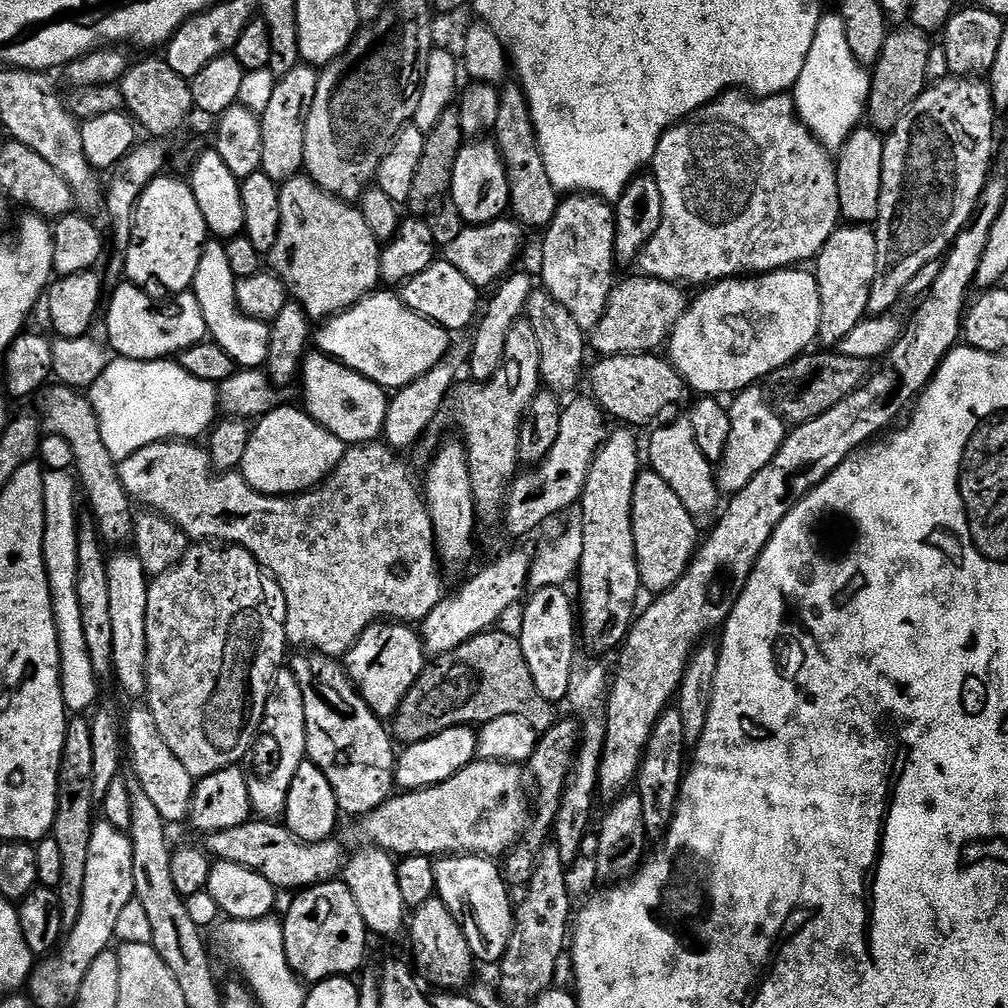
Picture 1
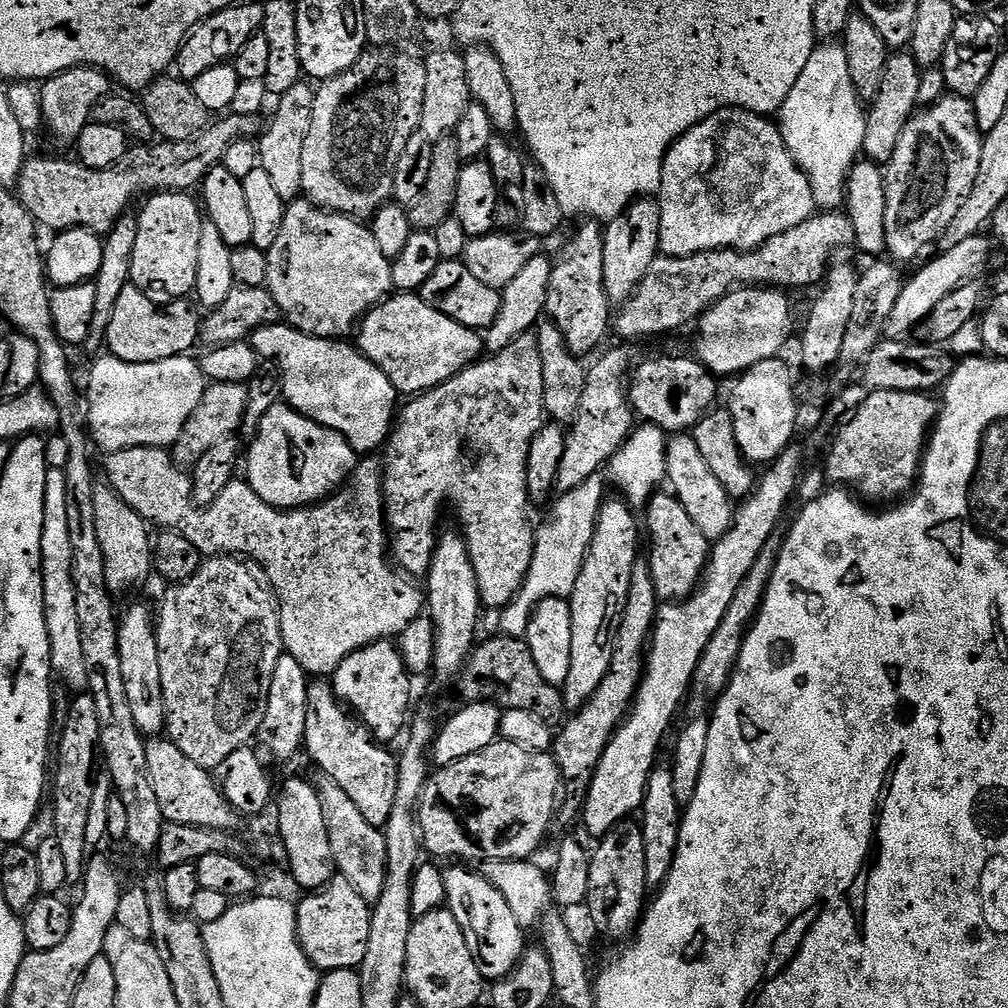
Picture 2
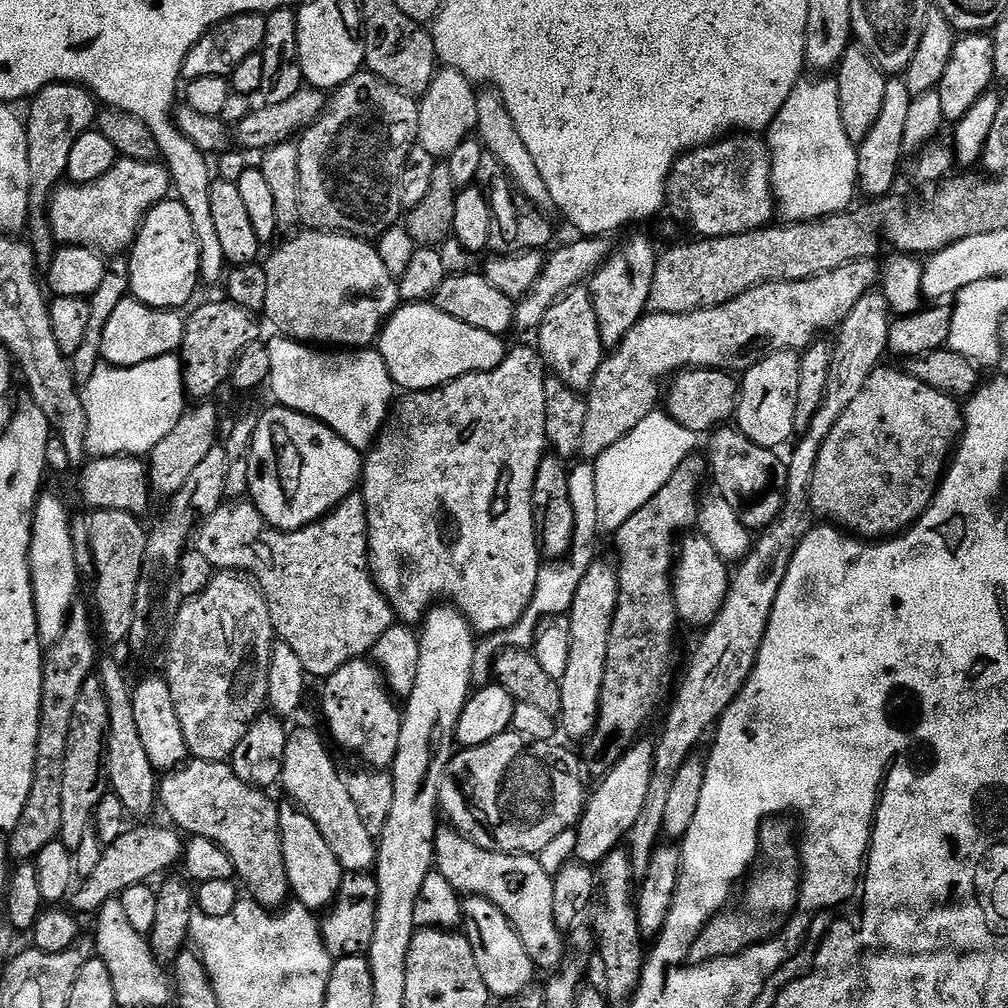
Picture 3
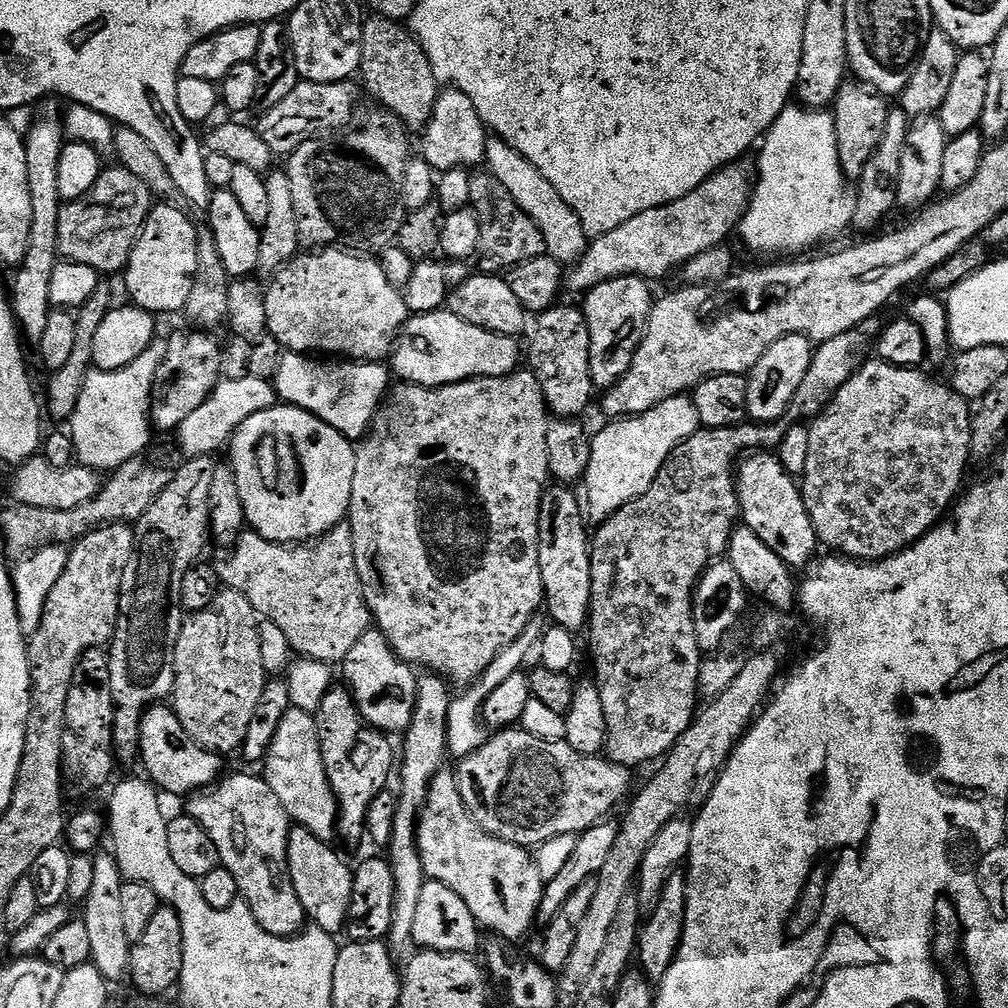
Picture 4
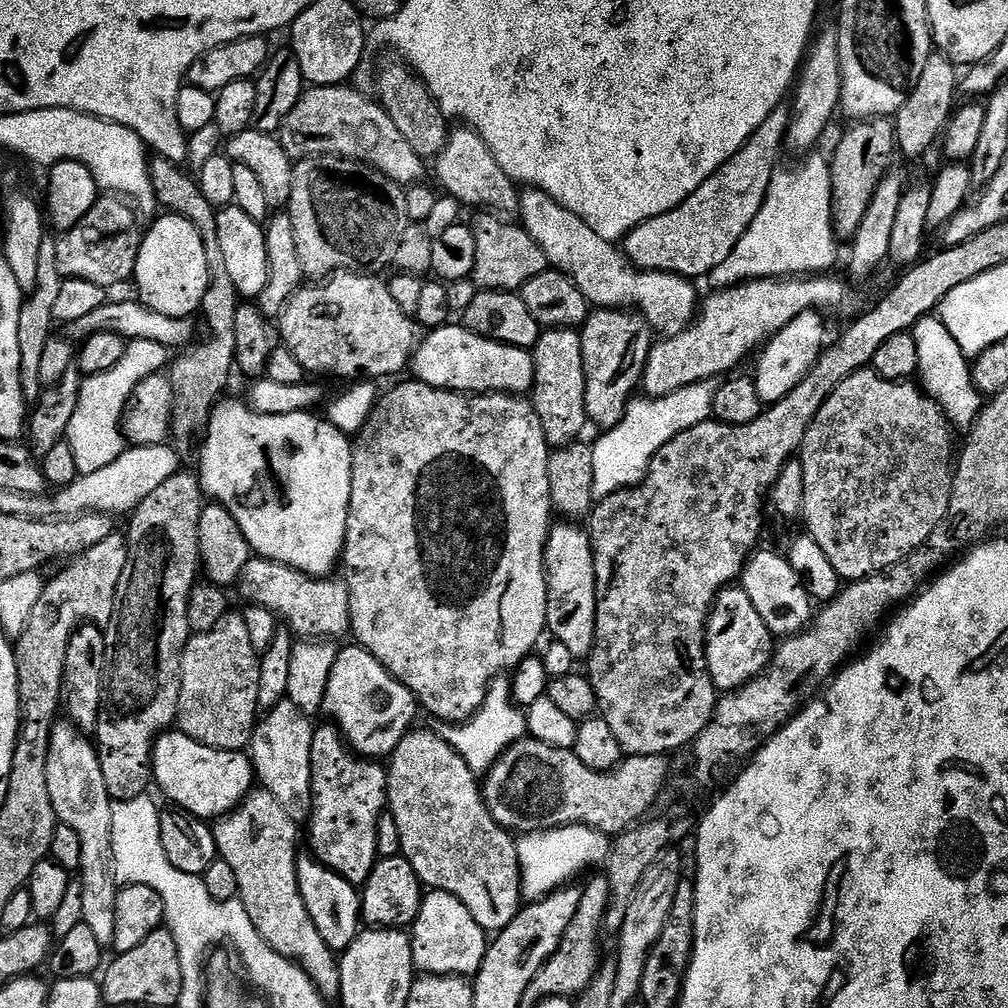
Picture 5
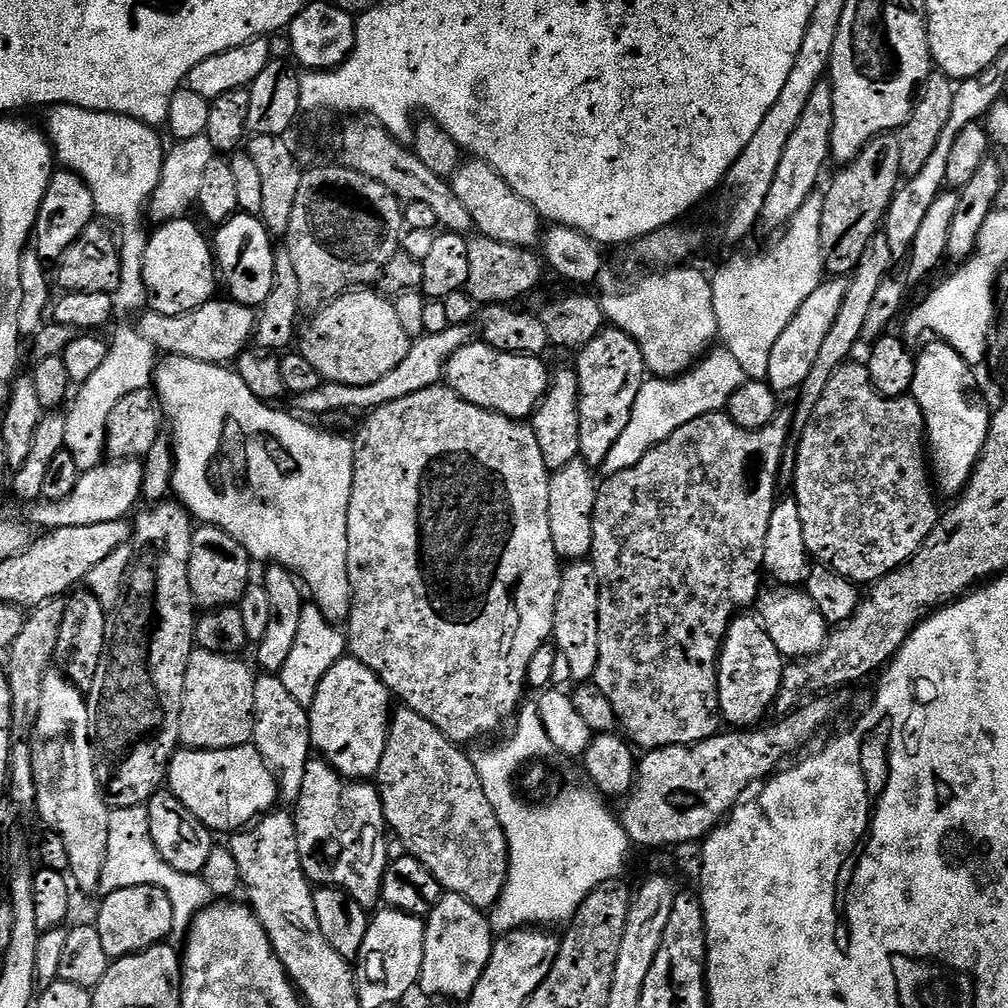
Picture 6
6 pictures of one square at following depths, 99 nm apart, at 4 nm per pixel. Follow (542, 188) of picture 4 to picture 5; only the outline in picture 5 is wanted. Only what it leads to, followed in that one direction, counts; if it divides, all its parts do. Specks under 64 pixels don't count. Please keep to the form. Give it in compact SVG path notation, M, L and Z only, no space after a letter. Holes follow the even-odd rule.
M531 186L525 187L520 192L520 207L518 209L519 223L524 225L524 229L542 246L546 254L549 265L555 271L565 272L582 294L586 294L589 305L601 308L623 308L625 310L639 310L652 325L653 329L660 334L671 334L680 331L692 323L698 311L698 296L696 300L696 288L691 279L686 276L680 276L677 272L646 272L638 270L636 265L624 255L623 251L613 241L600 237L595 230L578 214L566 210L550 194L541 188Z

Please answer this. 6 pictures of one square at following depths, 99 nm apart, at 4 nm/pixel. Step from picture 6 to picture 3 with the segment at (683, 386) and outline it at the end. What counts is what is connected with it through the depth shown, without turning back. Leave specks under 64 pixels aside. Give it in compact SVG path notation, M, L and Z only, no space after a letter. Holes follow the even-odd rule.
M657 410L598 456L594 462L598 532L604 536L613 535L630 515L650 502L685 458L695 453L698 440L697 433L682 426L665 411Z

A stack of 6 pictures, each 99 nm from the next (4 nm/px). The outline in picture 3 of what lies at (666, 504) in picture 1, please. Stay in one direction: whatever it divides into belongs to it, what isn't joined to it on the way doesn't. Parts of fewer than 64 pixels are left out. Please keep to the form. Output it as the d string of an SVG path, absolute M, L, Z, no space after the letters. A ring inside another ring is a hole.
M699 534L683 537L678 548L678 559L672 577L672 597L676 603L676 615L692 628L703 630L715 622L728 597L730 587L730 568L718 550ZM693 535L693 536L692 536ZM685 539L685 540L684 540Z

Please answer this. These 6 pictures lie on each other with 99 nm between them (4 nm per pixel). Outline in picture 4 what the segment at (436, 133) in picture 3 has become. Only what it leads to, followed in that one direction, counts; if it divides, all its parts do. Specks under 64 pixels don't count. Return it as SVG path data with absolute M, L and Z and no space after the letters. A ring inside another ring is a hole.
M448 86L441 91L436 99L432 118L427 128L423 129L422 136L424 136L422 159L436 174L450 172L455 168L472 170L485 163L490 132L485 128L474 102L470 102L470 98L462 94L462 90Z

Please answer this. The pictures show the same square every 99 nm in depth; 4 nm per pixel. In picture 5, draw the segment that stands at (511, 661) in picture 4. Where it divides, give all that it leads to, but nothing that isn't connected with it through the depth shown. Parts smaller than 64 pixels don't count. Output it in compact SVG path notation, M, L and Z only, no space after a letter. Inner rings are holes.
M505 674L496 676L492 680L487 698L470 720L463 722L439 721L434 730L466 760L475 775L482 776L496 764L498 758L509 746L516 744L527 735L528 720L525 711L514 705L511 677Z

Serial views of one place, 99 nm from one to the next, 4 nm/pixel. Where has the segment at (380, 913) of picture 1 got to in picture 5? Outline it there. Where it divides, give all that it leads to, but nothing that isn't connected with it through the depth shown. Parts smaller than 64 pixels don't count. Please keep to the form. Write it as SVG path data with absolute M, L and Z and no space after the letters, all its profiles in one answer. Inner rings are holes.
M282 699L270 709L268 716L259 721L252 735L250 755L256 770L256 779L263 791L274 794L282 802L282 810L297 822L307 821L312 814L312 763L310 742L314 731L313 721L290 699Z

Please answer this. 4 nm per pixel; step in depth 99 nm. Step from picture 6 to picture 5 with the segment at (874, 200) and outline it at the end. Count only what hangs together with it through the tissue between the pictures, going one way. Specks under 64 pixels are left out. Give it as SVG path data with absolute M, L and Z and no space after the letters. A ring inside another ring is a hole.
M878 116L870 120L857 120L844 132L844 137L836 144L836 149L830 152L832 165L832 228L836 232L836 239L840 242L851 241L858 234L858 226L862 226L862 217L874 198L874 190L878 190L878 182L890 171L893 165L892 155L897 155L896 126L889 117Z

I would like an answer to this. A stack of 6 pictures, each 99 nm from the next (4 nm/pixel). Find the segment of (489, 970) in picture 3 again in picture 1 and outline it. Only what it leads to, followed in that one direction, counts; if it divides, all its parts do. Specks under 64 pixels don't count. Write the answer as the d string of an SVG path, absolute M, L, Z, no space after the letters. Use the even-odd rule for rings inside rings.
M445 854L432 864L432 873L436 883L436 896L448 907L450 914L456 916L457 922L466 934L466 942L470 946L473 957L484 964L499 965L506 954L506 946L512 937L512 921L514 919L514 900L508 897L510 885L504 879L501 865L487 856L471 854Z

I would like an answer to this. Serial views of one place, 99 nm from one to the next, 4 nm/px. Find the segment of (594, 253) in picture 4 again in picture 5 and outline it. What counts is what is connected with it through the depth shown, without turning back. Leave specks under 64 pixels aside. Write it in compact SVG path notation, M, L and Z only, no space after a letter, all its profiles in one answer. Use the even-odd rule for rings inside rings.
M787 107L774 109L750 134L750 138L722 167L690 198L686 198L674 210L658 214L642 222L622 241L622 251L637 269L646 272L677 272L680 276L707 277L722 262L726 262L730 250L738 246L742 234L758 218L762 202L770 190L772 175L781 163L780 151L785 151L788 139L790 112Z

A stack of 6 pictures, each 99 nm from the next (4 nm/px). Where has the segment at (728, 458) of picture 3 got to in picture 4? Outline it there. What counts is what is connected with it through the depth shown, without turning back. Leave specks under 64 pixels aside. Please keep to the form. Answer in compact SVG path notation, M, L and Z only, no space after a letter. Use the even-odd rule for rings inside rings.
M768 450L745 455L739 461L735 474L743 527L754 530L754 534L758 534L758 538L778 554L778 558L785 560L789 568L807 569L817 559L818 541L797 477L785 470L779 455Z

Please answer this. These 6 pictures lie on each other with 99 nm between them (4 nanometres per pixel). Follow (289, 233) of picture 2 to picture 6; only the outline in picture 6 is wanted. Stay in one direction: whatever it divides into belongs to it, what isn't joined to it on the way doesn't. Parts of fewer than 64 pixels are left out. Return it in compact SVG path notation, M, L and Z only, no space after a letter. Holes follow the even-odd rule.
M360 286L355 290L349 290L337 296L334 300L329 300L323 308L315 313L316 316L308 325L303 325L302 331L298 336L298 351L301 356L306 358L306 362L310 362L310 366L314 366L314 370L318 370L321 381L338 382L342 386L370 386L370 382L378 382L378 378L383 378L386 374L390 374L390 370L394 370L394 366L398 366L398 362L402 362L402 358L406 358L406 354L410 350L412 340L406 334L406 330L402 330L402 321L398 319L398 310L395 303L385 293L379 290L373 290L368 286Z

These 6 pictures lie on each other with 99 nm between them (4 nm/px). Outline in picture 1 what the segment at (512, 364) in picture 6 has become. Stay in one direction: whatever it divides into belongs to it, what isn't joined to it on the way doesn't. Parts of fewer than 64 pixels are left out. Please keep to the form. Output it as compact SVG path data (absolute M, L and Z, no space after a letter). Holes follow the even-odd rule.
M377 290L359 300L352 308L341 312L339 316L329 316L323 321L315 333L314 344L319 351L333 356L335 360L341 360L346 367L370 378L381 388L399 390L410 386L410 382L414 382L444 360L450 347L450 333L441 324L435 324L422 314L407 308L395 291Z

